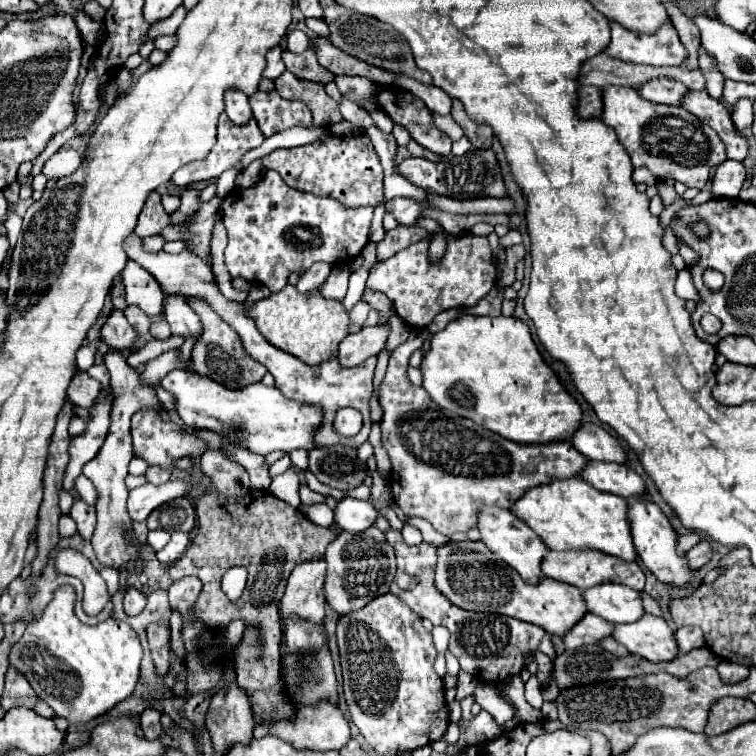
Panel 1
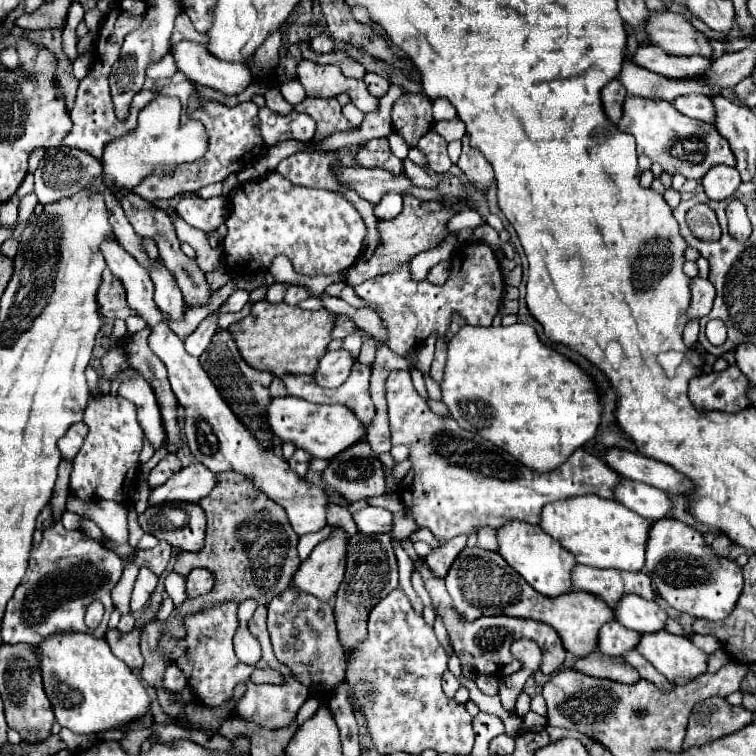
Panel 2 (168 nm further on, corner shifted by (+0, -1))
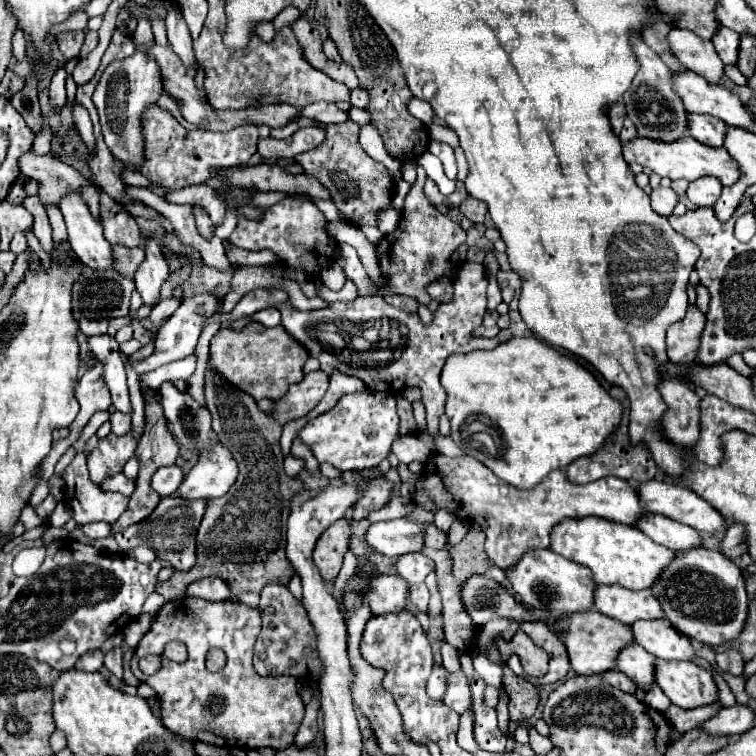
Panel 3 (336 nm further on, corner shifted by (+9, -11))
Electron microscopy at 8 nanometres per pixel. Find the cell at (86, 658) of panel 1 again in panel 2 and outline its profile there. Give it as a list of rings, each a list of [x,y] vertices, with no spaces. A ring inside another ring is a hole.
[[[61,633],[41,643],[39,655],[41,655],[45,693],[53,705],[57,723],[61,727],[67,727],[73,733],[85,733],[85,735],[105,733],[111,729],[125,731],[133,723],[143,721],[151,713],[151,699],[147,695],[147,689],[141,685],[137,675],[133,675],[131,669],[111,653],[105,639],[95,639],[85,633]]]

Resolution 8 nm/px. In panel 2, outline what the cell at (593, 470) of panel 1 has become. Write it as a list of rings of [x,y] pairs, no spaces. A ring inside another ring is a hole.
[[[623,479],[615,487],[615,499],[649,521],[659,521],[669,517],[673,509],[671,499],[661,489],[653,489],[651,485],[631,479]]]

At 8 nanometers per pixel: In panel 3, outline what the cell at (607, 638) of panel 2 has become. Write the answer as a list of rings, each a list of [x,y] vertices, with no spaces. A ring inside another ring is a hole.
[[[628,643],[616,657],[616,667],[624,675],[628,675],[640,689],[648,687],[648,683],[654,683],[654,671],[652,671],[654,655],[644,651],[638,643]]]

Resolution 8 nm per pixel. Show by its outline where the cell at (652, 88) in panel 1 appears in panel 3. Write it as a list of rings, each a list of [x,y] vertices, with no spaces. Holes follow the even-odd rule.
[[[688,113],[686,127],[688,127],[688,135],[698,139],[700,143],[706,143],[710,147],[722,147],[726,135],[726,123],[720,123],[720,119],[712,115]]]

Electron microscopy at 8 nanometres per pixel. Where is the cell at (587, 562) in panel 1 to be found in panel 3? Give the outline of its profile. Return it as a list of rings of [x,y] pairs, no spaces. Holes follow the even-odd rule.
[[[596,585],[594,589],[596,611],[618,619],[620,623],[634,623],[636,619],[658,619],[662,617],[662,607],[650,589],[628,591],[620,585]]]

